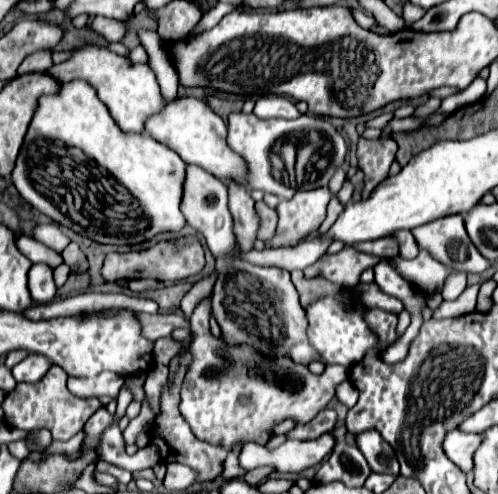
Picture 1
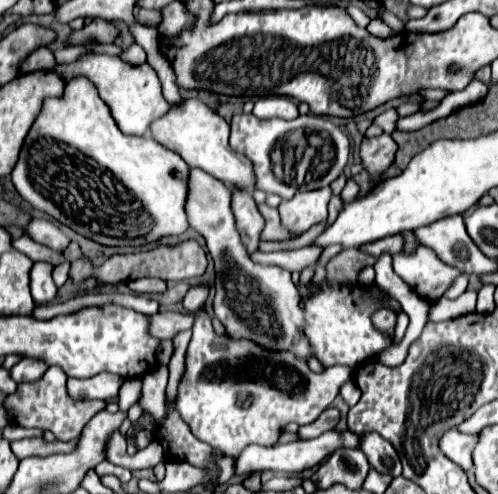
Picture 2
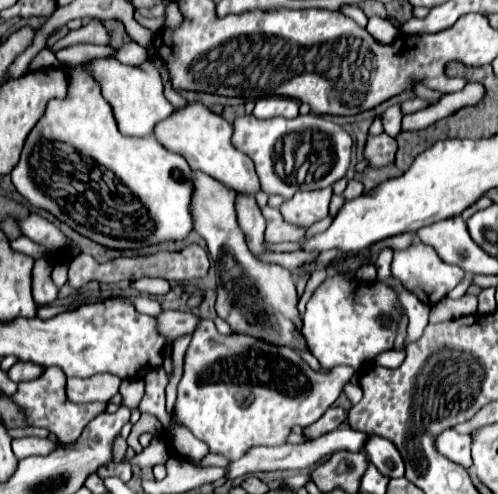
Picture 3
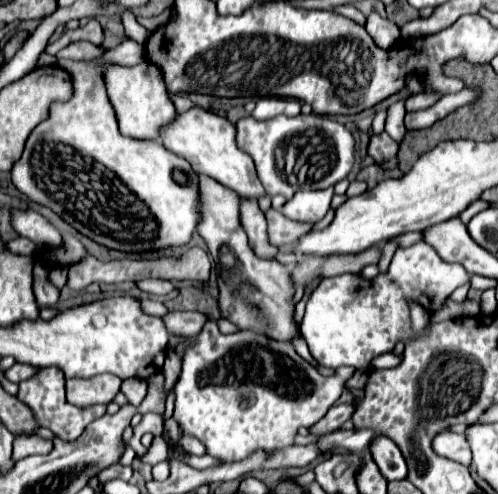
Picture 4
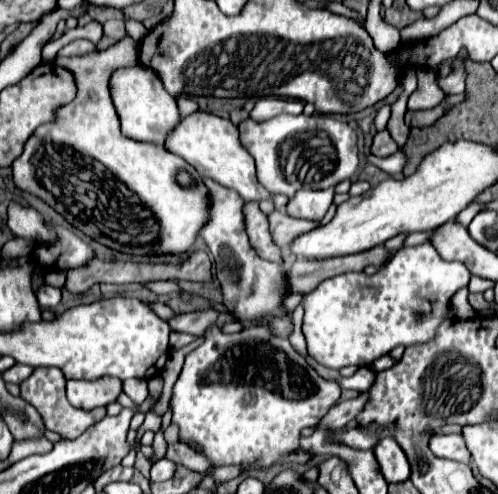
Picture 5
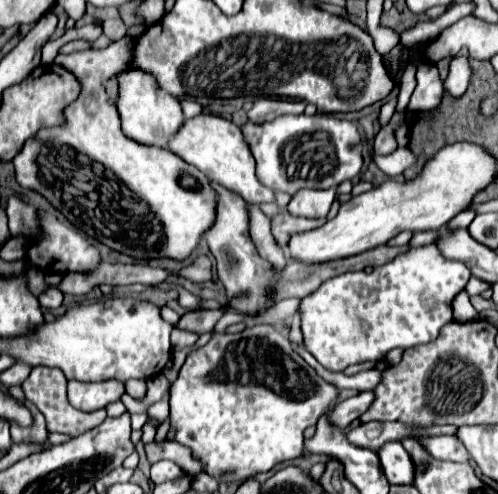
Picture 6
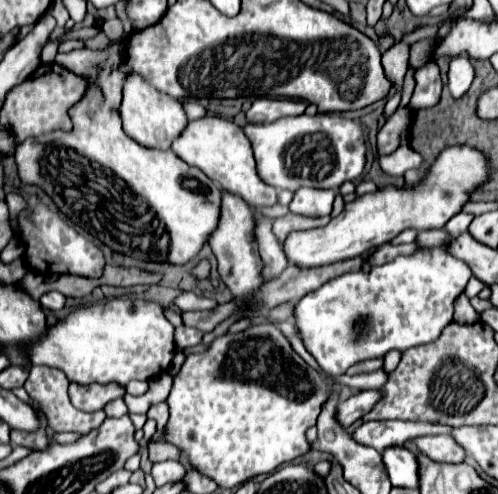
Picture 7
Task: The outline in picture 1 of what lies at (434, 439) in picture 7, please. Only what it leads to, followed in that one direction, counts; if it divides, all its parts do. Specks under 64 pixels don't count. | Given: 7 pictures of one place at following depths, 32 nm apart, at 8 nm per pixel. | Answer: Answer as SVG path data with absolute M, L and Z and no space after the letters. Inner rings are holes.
M452 430L446 434L446 438L442 442L442 450L462 472L470 472L474 466L472 454L474 454L474 448L478 448L480 440L482 440L480 434L468 434L462 430Z

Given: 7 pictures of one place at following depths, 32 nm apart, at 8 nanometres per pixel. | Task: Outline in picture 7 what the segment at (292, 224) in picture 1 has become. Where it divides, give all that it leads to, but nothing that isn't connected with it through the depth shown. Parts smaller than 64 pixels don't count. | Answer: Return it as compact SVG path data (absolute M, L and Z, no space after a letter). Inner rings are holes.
M298 188L294 200L290 202L290 212L302 216L328 216L332 212L332 202L338 190L320 190L320 188Z

